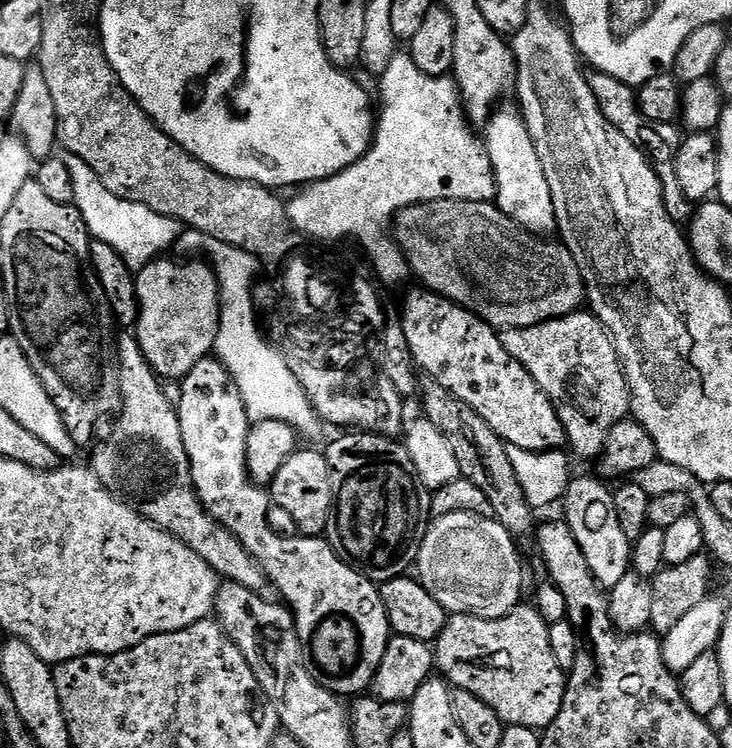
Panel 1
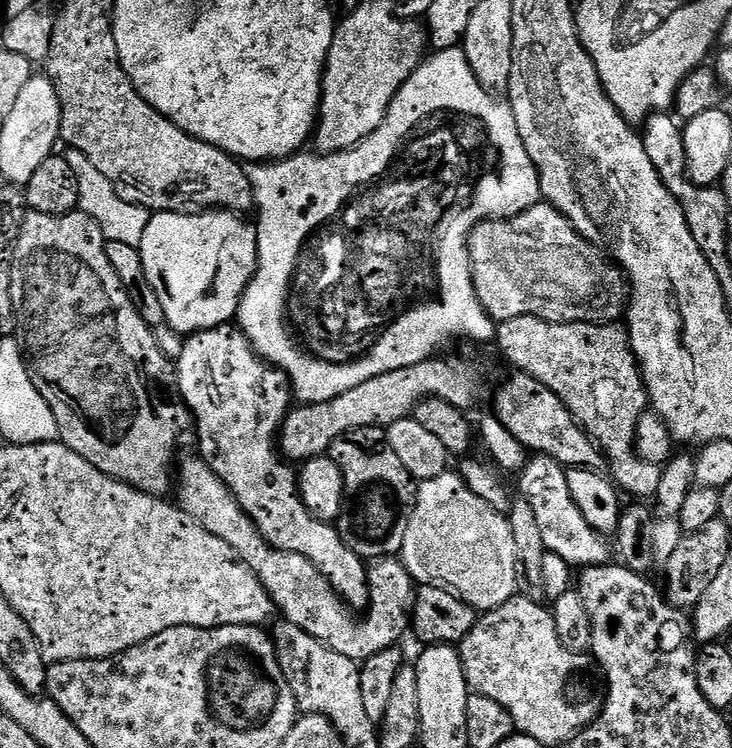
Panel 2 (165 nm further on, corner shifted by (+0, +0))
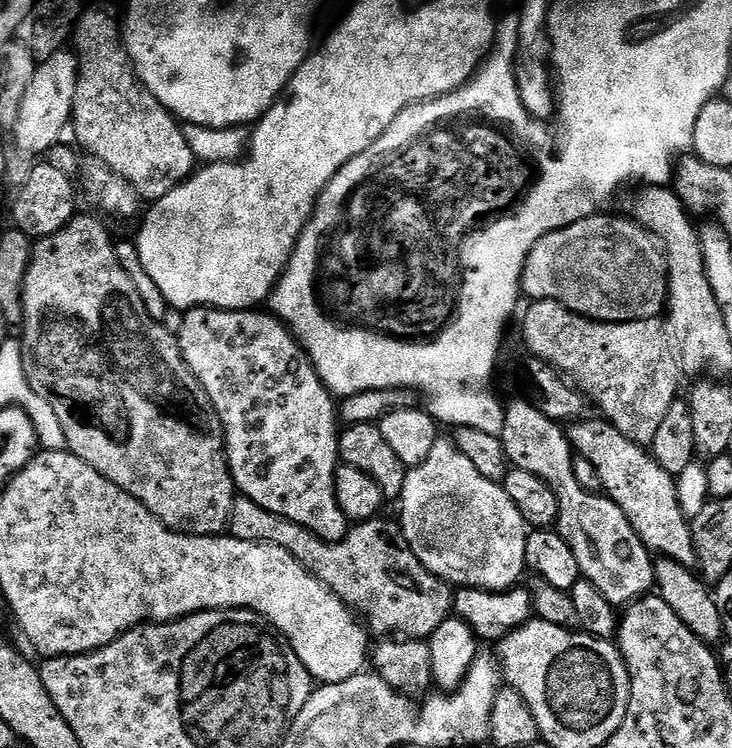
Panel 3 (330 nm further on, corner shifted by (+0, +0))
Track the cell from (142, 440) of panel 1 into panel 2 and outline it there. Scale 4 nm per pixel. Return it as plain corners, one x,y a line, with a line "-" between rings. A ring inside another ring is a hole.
192,454
179,461
178,475
174,480
175,503
202,530
210,530
214,538
222,538
230,550
258,578
258,582
271,598
275,611
280,612
287,623
298,626
310,638
318,638
330,650
342,654
357,662
368,660
374,654
382,654
382,650
395,648
401,642
404,631
407,633
412,618
412,602
416,599
417,585
403,563
396,558
385,558
375,561
368,568
368,607
365,620
355,620
353,609
347,607
330,582
310,562
310,558
302,558
302,554
294,554
286,550
277,550
262,538
258,526
230,494
228,487
210,470
210,466
199,455

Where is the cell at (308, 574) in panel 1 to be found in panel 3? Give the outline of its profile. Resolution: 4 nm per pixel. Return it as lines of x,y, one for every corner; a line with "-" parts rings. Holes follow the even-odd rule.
189,308
183,313
184,321
178,328
180,349
184,355
186,366
198,378
198,382
206,390
210,402
220,414
220,421
224,424
224,446
228,453
228,468
236,483
239,495
245,500
258,502
262,510
270,510
270,514
278,514
290,522
298,522
298,526
306,526
318,538
329,542
339,542
347,538
350,531
350,522
338,506
336,497
336,470
340,467
340,433
338,425
338,404
328,387
320,381
314,366
308,361
308,355
292,335
291,330
285,326
271,311
265,310
225,310
222,308

